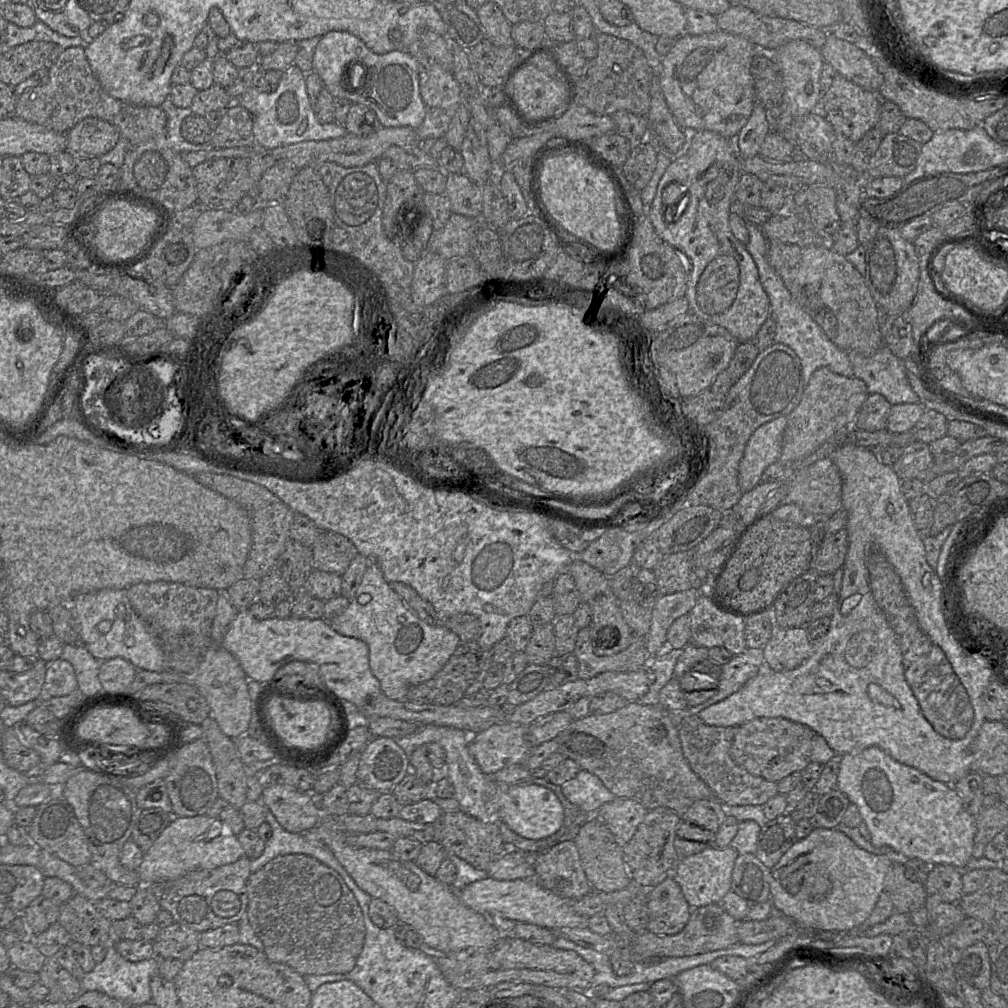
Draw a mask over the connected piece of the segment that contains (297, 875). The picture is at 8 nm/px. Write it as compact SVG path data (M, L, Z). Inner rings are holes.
M287 854L277 856L258 871L251 873L247 882L248 906L247 916L249 923L255 934L260 938L264 945L264 953L268 960L275 963L282 963L290 966L302 976L306 975L327 975L327 974L347 974L356 965L356 961L362 951L365 940L365 924L363 914L353 893L346 886L341 876L322 864L317 859L304 854Z

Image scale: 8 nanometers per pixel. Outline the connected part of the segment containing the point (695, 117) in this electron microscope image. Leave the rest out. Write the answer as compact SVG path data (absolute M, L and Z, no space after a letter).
M723 30L700 35L684 33L675 39L670 51L662 57L658 77L665 101L677 124L686 132L709 130L734 140L748 122L757 102L751 63L758 50L746 38Z

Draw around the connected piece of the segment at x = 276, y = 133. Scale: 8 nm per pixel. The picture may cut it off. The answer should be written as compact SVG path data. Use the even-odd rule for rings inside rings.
M291 64L282 71L280 82L275 91L266 93L257 87L250 88L235 103L243 106L252 116L252 131L256 148L274 149L304 141L322 141L344 136L347 131L337 122L320 123L313 111L312 102L307 94L306 73Z

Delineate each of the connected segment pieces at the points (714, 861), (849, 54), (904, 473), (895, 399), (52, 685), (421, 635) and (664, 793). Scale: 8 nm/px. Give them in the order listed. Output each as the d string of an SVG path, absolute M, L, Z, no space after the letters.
M709 847L700 853L680 859L672 877L681 888L682 894L691 908L721 903L724 895L731 889L731 874L739 853L731 848Z
M828 34L820 52L823 60L829 63L837 74L870 92L879 93L884 77L872 59L855 44Z
M914 441L903 448L903 454L892 466L897 476L903 480L917 478L927 481L932 476L934 458L929 445L922 441Z
M883 345L874 355L868 357L855 351L848 352L848 355L854 376L866 384L869 394L880 394L891 405L919 403L919 397L908 382L903 360L895 356L887 346Z
M58 658L46 663L41 699L67 696L77 692L77 680L72 665Z
M373 561L369 562L348 607L328 622L338 634L367 644L370 669L380 683L381 692L392 700L406 699L412 687L431 679L461 642L448 628L429 625L410 610Z
M629 702L609 714L589 714L573 720L554 740L556 752L598 777L615 797L636 800L648 811L666 807L682 815L696 801L714 799L685 758L678 727L660 706Z

